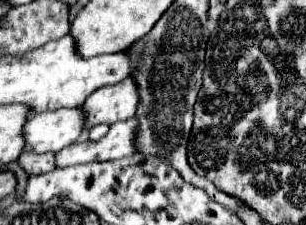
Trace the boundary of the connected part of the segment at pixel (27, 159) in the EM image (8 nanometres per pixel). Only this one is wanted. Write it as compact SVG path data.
M25 150L21 152L19 160L21 168L29 174L29 176L39 176L39 174L47 174L51 170L57 168L55 164L55 152L43 152L43 154L37 154L33 150Z

